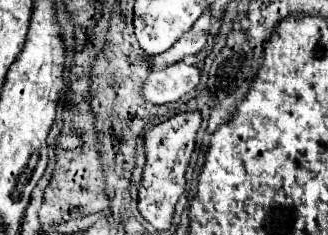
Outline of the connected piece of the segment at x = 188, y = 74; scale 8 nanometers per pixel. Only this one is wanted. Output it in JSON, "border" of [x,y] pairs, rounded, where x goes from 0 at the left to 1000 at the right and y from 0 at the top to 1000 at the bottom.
{"border":[[[540,264],[491,298],[466,298],[436,366],[436,409],[466,443],[509,443],[552,426],[613,357],[613,298],[601,281]]]}

